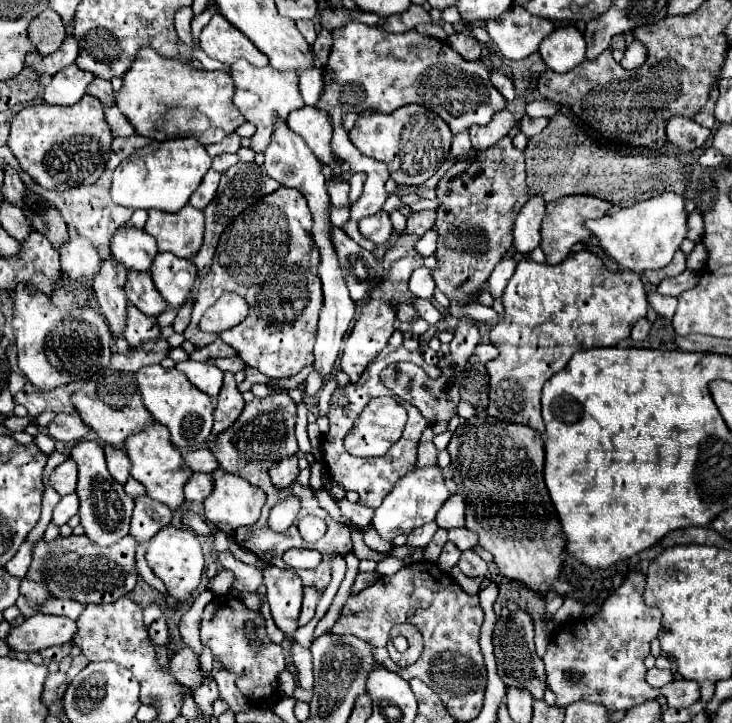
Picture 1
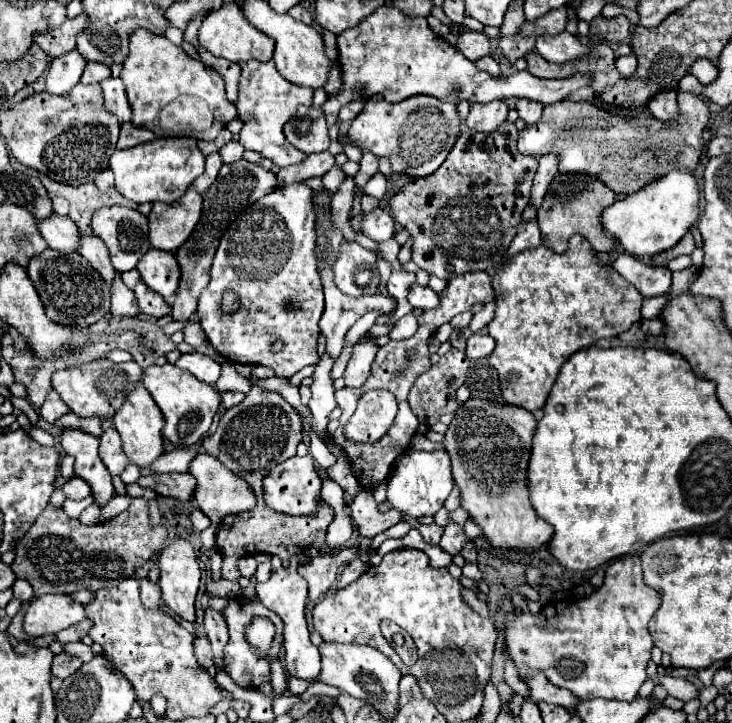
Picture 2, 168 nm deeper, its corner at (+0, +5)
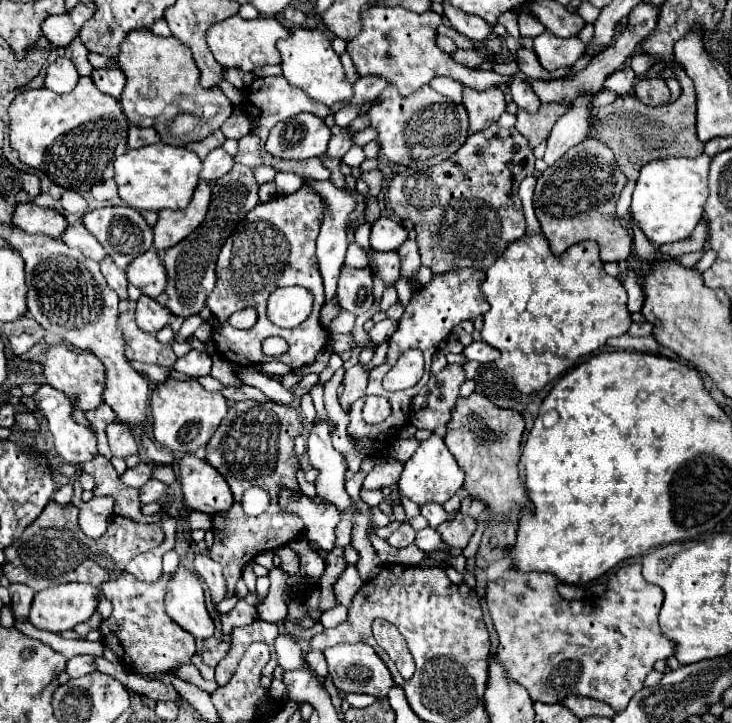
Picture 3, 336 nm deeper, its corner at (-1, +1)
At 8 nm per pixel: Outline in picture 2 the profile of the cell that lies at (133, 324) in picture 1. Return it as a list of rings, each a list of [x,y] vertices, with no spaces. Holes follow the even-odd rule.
[[[117,273],[111,283],[111,315],[115,315],[115,317],[139,315],[139,305],[135,301],[135,293],[121,281],[121,273]]]

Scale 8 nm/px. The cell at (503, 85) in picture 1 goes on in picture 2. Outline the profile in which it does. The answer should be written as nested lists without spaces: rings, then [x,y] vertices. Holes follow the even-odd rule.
[[[485,55],[485,57],[481,57],[481,59],[477,59],[475,61],[475,65],[479,67],[479,69],[483,69],[483,71],[487,71],[487,73],[491,73],[491,75],[501,75],[501,69],[499,69],[499,65],[489,57],[489,55]]]

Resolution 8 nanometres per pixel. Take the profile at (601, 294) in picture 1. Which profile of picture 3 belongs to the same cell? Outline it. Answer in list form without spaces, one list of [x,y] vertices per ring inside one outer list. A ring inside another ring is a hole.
[[[542,233],[524,235],[520,241],[514,241],[486,271],[482,291],[490,303],[490,311],[484,315],[482,339],[502,353],[500,359],[496,359],[496,367],[512,377],[522,395],[532,395],[544,389],[548,381],[554,381],[558,375],[573,368],[582,355],[604,347],[606,339],[624,335],[632,325],[626,305],[626,289],[620,279],[604,271],[598,257],[598,245],[594,241],[580,241],[556,257]]]

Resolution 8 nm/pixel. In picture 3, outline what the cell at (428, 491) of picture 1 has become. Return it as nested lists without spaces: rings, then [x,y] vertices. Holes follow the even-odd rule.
[[[434,433],[430,439],[422,441],[422,445],[414,451],[414,455],[404,463],[402,477],[398,481],[400,493],[406,495],[410,501],[416,505],[426,505],[426,503],[446,503],[456,491],[460,491],[464,483],[464,471],[458,467],[454,455],[448,451],[444,445],[444,439]]]

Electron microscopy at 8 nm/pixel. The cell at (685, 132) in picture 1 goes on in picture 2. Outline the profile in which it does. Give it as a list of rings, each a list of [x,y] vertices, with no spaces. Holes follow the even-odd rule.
[[[659,91],[653,95],[647,103],[653,117],[659,117],[661,121],[667,121],[671,117],[679,117],[677,111],[677,93],[675,91]]]

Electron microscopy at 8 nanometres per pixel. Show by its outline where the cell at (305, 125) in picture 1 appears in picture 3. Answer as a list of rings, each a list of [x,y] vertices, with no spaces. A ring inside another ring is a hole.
[[[300,113],[296,117],[290,117],[288,121],[280,121],[280,125],[276,125],[266,141],[266,151],[282,157],[282,159],[310,159],[310,157],[320,157],[322,153],[326,153],[328,141],[330,141],[330,129],[324,125],[324,119],[312,115],[312,113]]]

